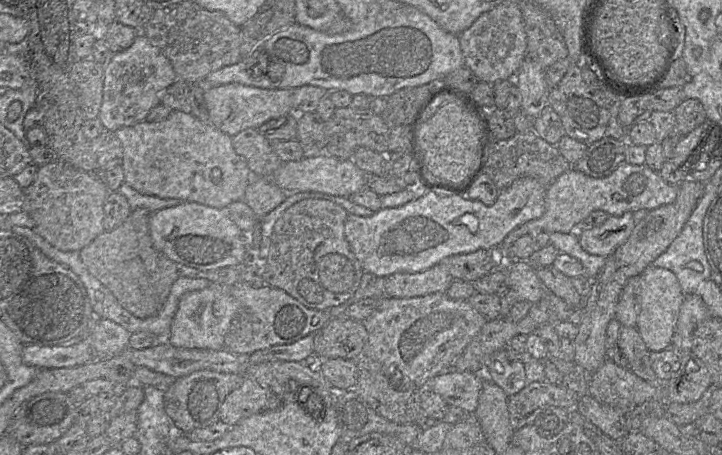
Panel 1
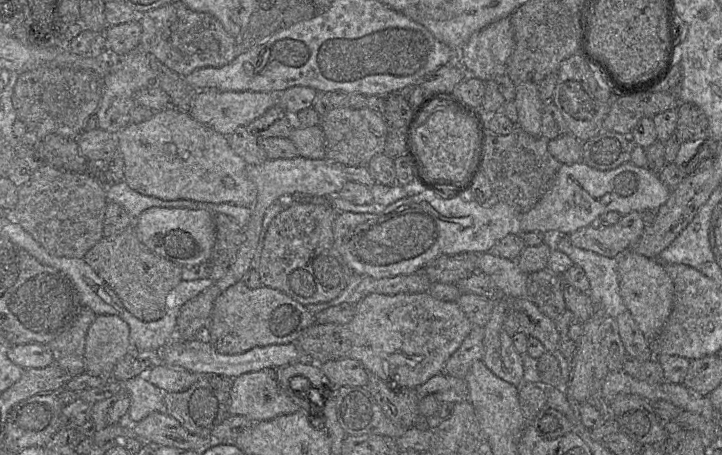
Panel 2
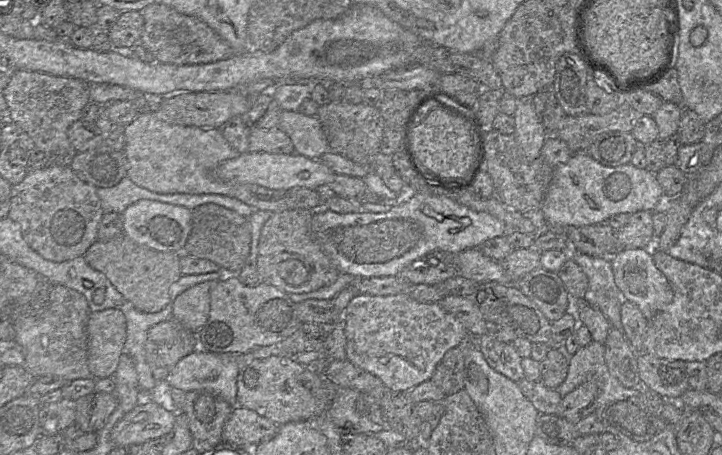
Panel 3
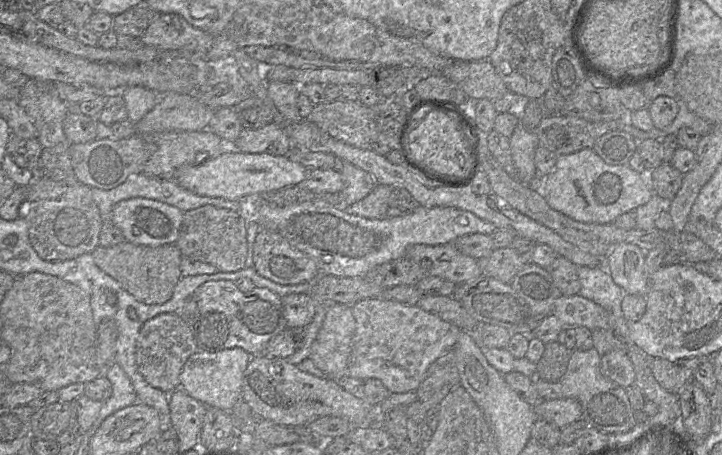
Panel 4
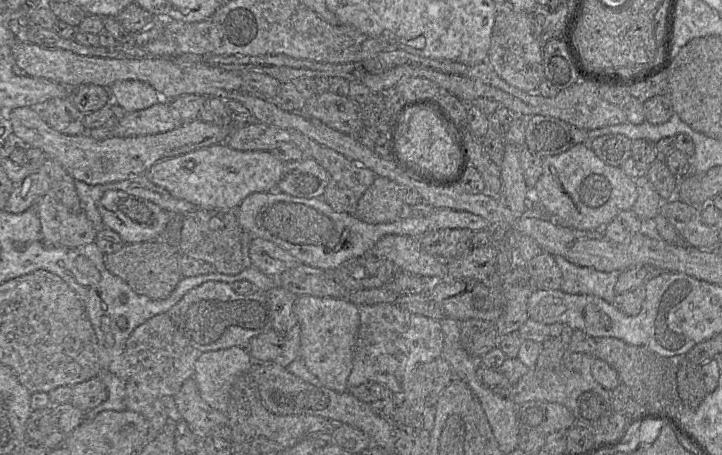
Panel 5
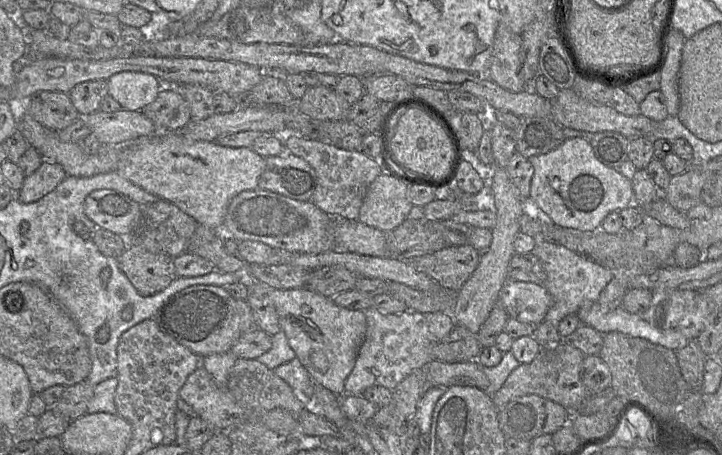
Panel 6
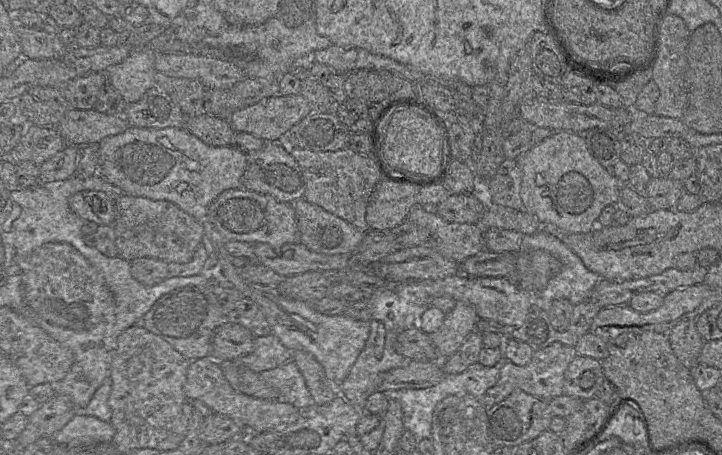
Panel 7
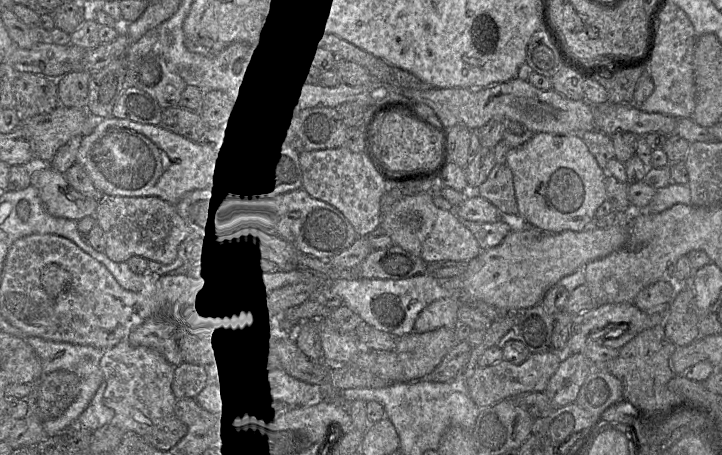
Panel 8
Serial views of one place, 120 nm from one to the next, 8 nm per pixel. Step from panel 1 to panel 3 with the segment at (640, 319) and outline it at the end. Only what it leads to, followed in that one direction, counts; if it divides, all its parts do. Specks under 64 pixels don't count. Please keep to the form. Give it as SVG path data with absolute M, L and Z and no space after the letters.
M651 248L625 249L614 254L610 260L614 281L622 298L636 304L647 320L672 302L672 288L665 275L656 267Z

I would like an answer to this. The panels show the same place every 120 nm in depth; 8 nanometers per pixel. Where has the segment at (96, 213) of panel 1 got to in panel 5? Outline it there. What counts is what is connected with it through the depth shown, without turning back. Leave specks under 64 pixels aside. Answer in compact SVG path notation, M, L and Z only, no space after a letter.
M48 191L38 199L34 207L41 224L41 241L47 247L75 248L93 243L97 231L84 211L69 211Z

